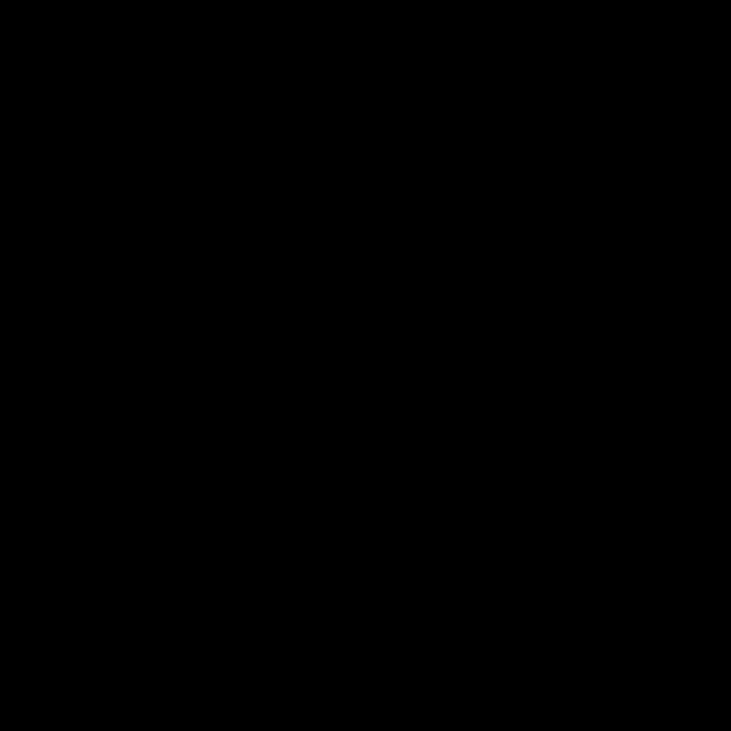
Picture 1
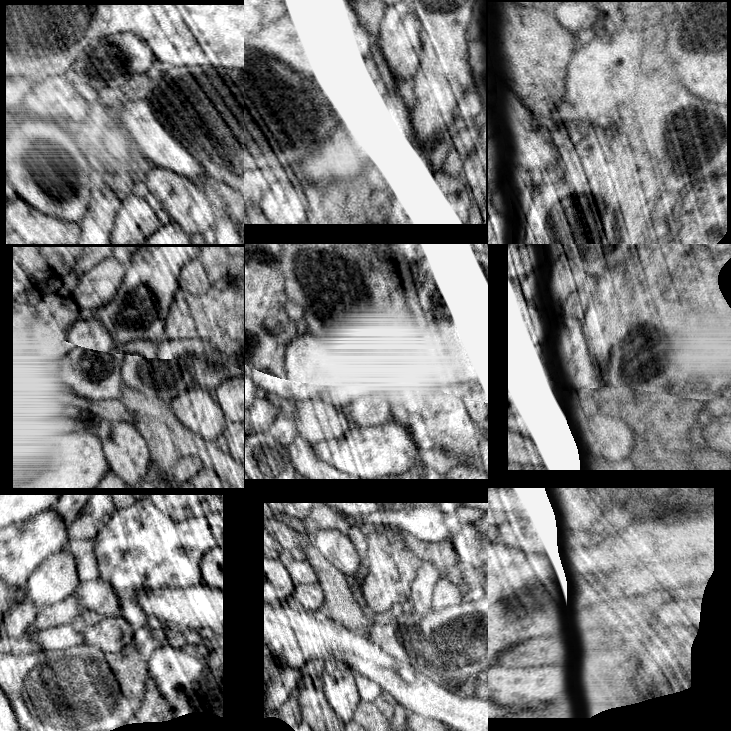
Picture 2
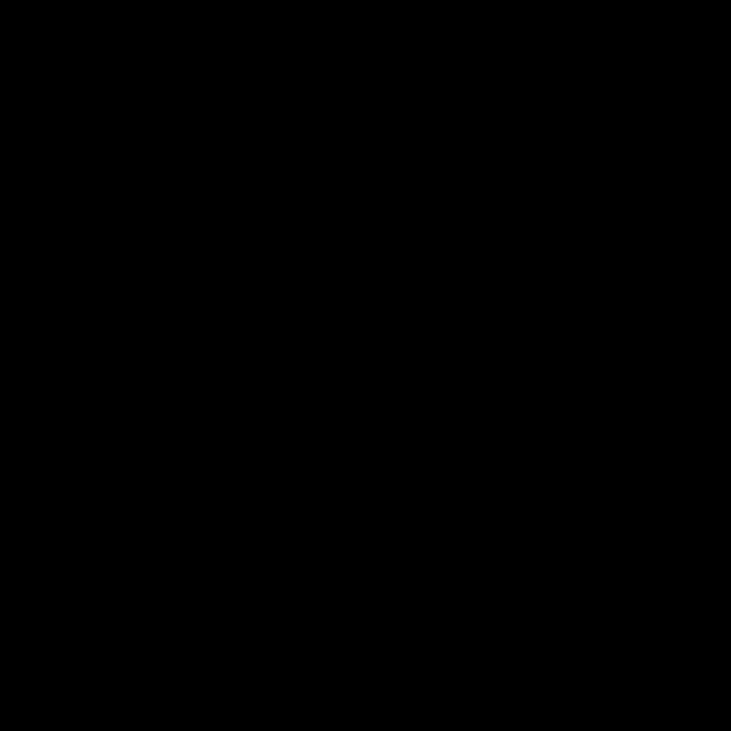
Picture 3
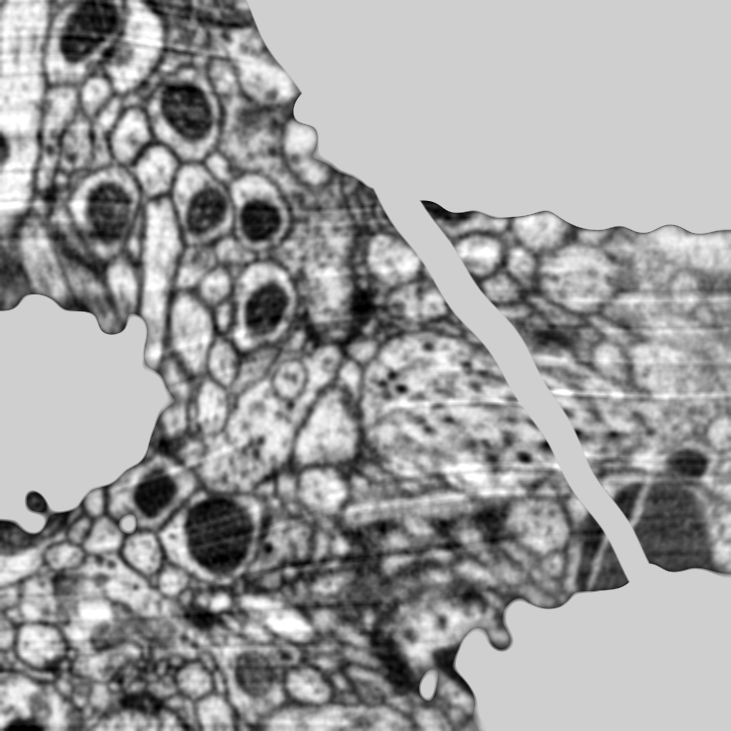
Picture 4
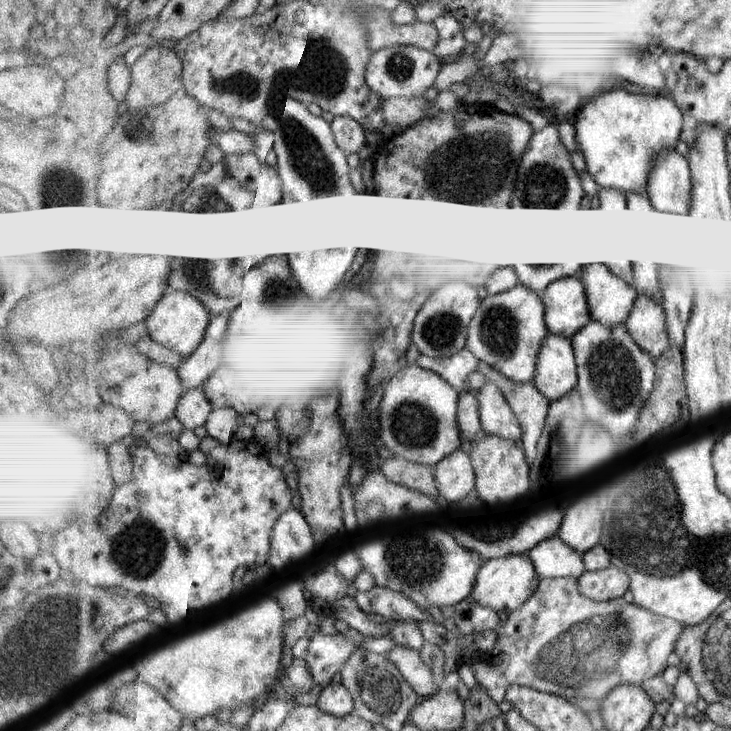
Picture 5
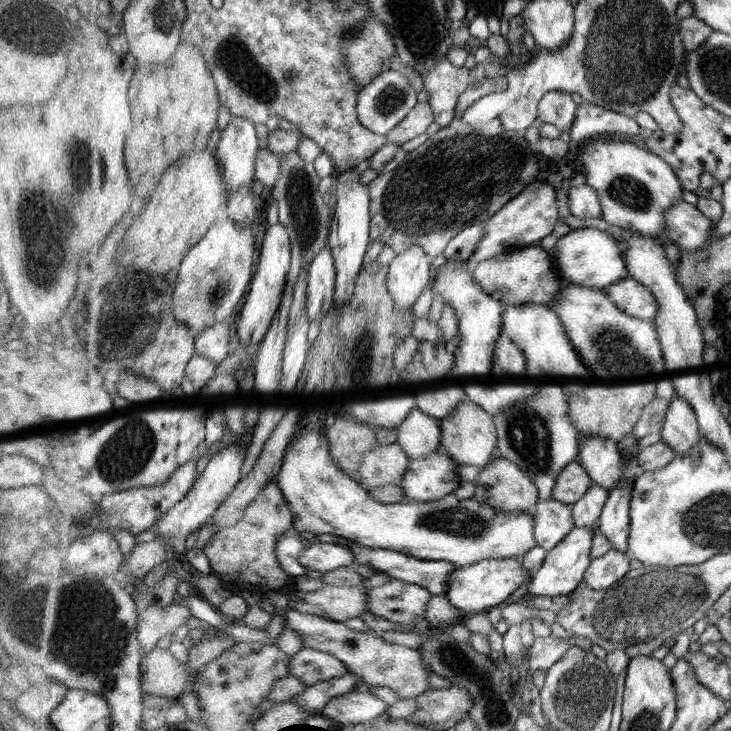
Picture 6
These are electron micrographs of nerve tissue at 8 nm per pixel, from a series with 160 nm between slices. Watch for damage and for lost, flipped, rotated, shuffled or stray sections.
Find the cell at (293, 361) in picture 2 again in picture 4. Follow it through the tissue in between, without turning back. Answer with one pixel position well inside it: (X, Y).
(263, 304)

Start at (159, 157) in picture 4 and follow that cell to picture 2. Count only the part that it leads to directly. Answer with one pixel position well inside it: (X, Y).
(137, 311)

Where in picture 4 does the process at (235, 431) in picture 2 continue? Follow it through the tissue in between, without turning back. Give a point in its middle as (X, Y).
(220, 360)

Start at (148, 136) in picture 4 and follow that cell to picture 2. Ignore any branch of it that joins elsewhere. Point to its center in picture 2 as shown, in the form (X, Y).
(136, 219)

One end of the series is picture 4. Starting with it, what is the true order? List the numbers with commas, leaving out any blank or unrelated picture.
4, 5, 6, 2

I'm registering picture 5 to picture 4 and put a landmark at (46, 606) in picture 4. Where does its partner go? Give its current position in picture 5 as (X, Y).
(625, 648)

